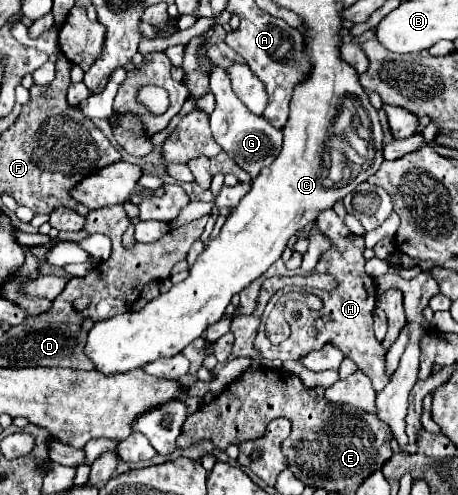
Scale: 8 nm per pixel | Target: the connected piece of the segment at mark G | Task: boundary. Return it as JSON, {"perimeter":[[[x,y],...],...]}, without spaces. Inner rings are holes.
{"perimeter":[[[217,67],[211,71],[211,93],[215,95],[215,111],[209,115],[209,127],[213,133],[215,143],[235,159],[235,163],[245,169],[251,179],[259,175],[259,171],[275,161],[275,155],[281,151],[281,129],[275,129],[271,123],[267,123],[263,117],[253,115],[231,91],[231,81],[225,73],[225,69]]]}

